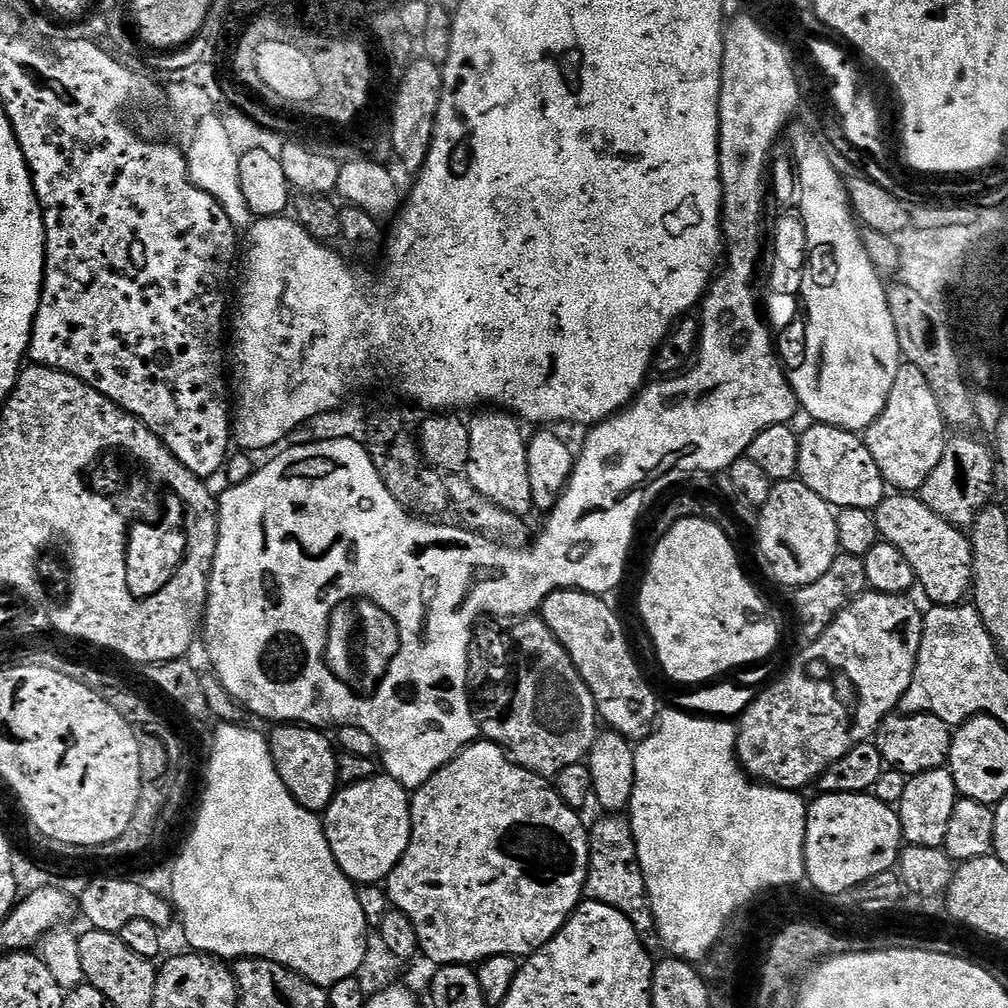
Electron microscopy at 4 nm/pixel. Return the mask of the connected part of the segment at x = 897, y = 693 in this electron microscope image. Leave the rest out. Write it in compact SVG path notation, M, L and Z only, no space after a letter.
M871 590L865 593L849 602L817 640L805 643L804 649L793 658L792 665L765 692L757 691L755 700L740 713L736 758L740 768L753 781L774 788L804 790L836 760L865 743L885 716L899 705L902 694L906 694L912 667L916 665L914 644L908 641L908 627L921 623L921 613L916 613L907 595Z

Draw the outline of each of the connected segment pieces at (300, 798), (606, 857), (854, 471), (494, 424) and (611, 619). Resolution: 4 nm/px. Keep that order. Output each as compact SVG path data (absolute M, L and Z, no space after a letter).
M282 724L267 733L268 749L272 755L274 766L278 770L278 778L290 790L290 794L303 808L317 814L323 813L328 801L338 791L336 779L337 749L333 741L327 740L325 733L318 728L310 728L298 724Z
M604 814L588 828L588 873L584 879L584 896L606 906L614 906L634 926L640 939L648 942L656 936L656 920L648 904L648 891L638 862L632 826L620 814Z
M811 423L797 439L798 478L814 490L831 507L837 509L860 508L874 510L885 497L885 487L877 463L871 457L863 439L843 428L828 424Z
M480 410L473 420L467 421L469 432L469 460L466 469L466 475L470 486L474 486L474 490L478 490L478 494L482 494L482 498L486 498L490 502L494 502L494 506L498 506L502 510L514 514L515 516L527 517L528 511L533 511L532 491L530 490L530 480L528 478L528 450L526 445L526 435L520 427L521 421L517 417L503 410Z
M560 588L540 603L538 615L570 654L582 682L590 690L596 703L599 719L611 731L636 742L648 735L658 719L656 696L646 681L640 680L640 668L628 649L628 636L624 624L616 617L607 599L576 592L573 588Z

